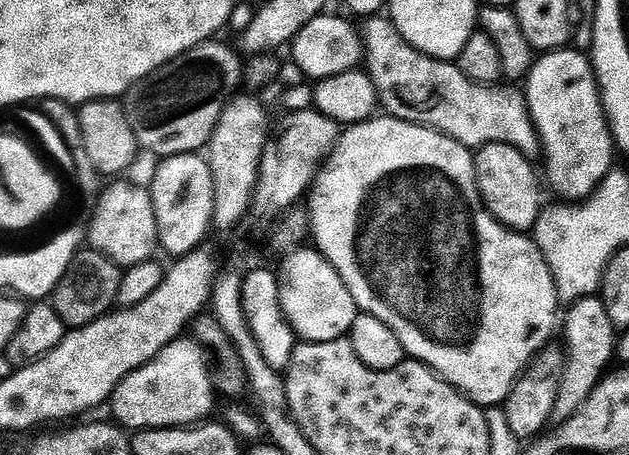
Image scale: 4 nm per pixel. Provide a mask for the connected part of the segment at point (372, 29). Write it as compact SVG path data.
M373 17L366 23L369 24L363 27L363 49L367 73L377 86L380 106L384 110L386 107L392 118L432 127L470 149L480 149L488 143L506 143L527 156L536 156L536 151L538 154L537 129L526 96L513 88L516 86L471 81L452 62L432 59L416 51L388 18Z

